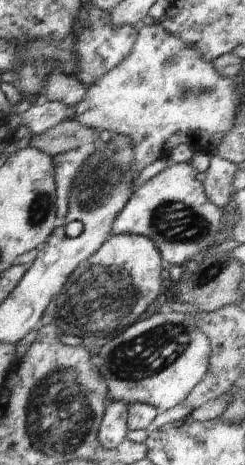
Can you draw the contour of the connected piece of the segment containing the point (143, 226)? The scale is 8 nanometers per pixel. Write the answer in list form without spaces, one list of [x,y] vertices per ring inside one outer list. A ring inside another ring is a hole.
[[[174,163],[142,184],[117,217],[113,235],[138,234],[151,237],[160,248],[164,260],[171,265],[177,264],[183,267],[189,260],[202,259],[220,243],[220,232],[224,225],[228,224],[229,218],[227,213],[215,206],[212,199],[205,194],[205,186],[197,180],[197,172],[198,170],[191,163]]]

